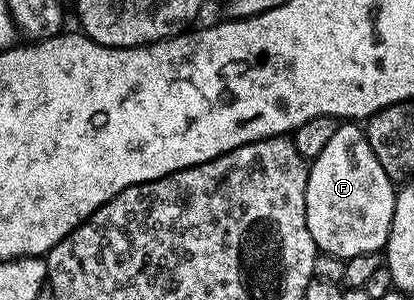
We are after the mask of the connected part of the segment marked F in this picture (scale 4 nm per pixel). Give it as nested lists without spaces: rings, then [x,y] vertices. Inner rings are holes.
[[[353,121],[338,125],[335,137],[331,137],[323,153],[312,160],[307,177],[307,229],[311,229],[318,252],[347,260],[363,253],[381,251],[391,229],[394,194],[394,180],[389,179],[383,165],[379,165],[379,157],[375,157],[364,130]]]

